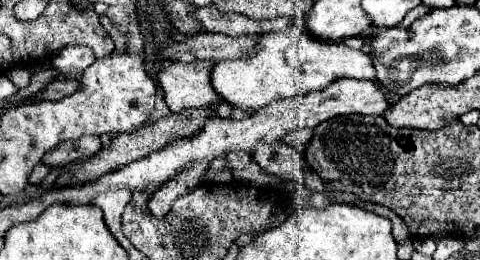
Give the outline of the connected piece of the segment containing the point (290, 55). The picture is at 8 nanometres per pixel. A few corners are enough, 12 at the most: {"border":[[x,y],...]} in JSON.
{"border":[[300,27],[264,33],[210,81],[234,107],[376,79],[366,51]]}

